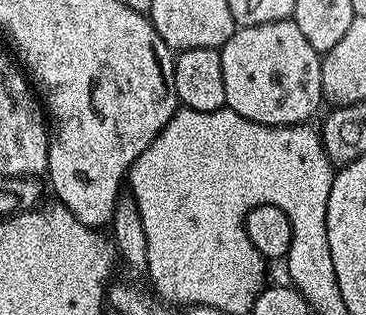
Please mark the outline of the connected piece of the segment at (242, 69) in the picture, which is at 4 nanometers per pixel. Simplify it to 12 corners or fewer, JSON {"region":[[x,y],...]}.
{"region":[[293,20],[219,50],[226,109],[266,126],[324,105],[320,51]]}

